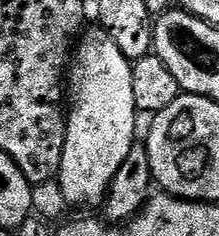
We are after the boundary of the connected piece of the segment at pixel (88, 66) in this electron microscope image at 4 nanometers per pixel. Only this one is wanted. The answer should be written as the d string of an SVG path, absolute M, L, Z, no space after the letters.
M93 26L87 32L88 29L75 45L66 76L72 112L70 108L66 116L66 146L58 181L66 204L72 208L103 205L110 182L114 182L114 174L118 174L122 162L126 162L126 154L130 154L137 143L138 113L134 102L132 64L126 54L114 46L114 38L110 38L103 28Z

